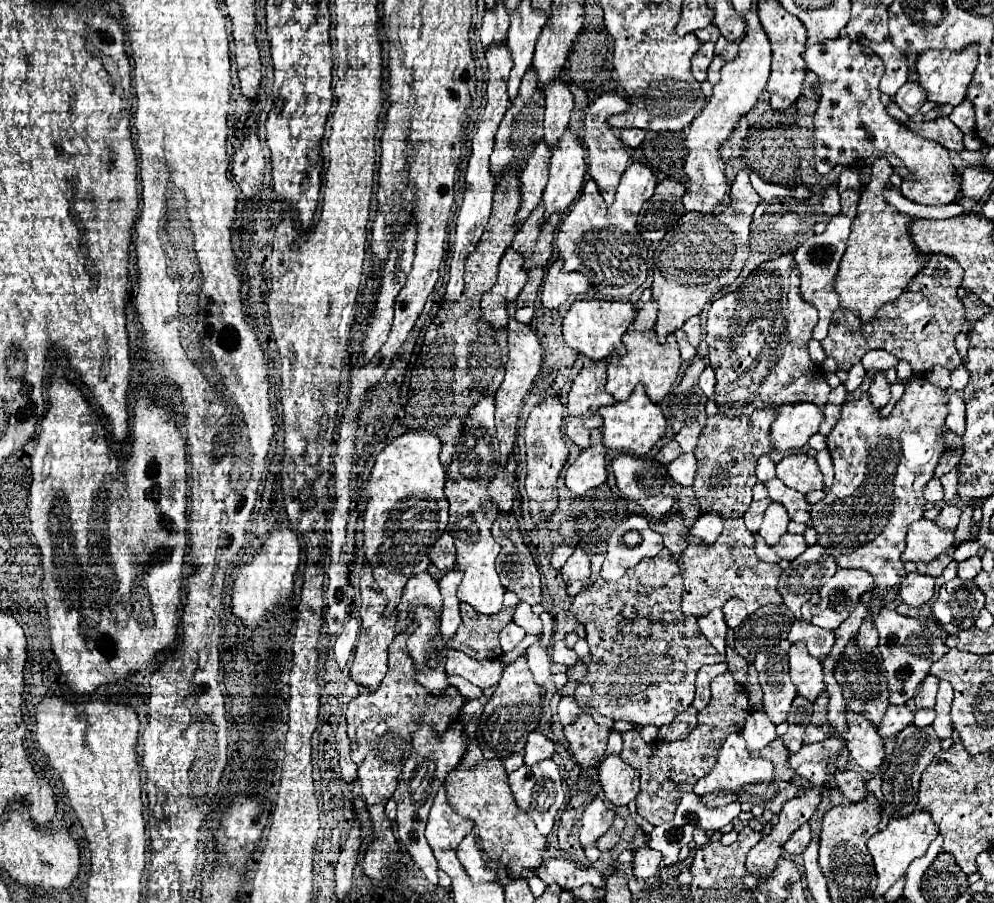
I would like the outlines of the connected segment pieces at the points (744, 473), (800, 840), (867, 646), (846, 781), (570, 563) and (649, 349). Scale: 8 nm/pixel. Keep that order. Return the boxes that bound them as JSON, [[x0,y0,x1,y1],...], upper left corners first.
[[693,411,775,519],[785,823,811,855],[857,619,877,651],[835,771,867,801],[561,549,591,585],[607,329,681,403]]

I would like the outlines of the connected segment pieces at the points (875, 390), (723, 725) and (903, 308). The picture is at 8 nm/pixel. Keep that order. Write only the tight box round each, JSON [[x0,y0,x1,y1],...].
[[869,373,891,407],[621,671,747,825],[821,255,965,375]]

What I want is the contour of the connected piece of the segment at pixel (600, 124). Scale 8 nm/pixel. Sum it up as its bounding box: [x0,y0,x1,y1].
[571,93,629,205]

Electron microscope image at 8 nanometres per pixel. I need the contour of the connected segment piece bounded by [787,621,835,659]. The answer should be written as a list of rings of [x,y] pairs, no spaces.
[[[795,621],[791,631],[789,631],[789,637],[787,637],[791,643],[797,643],[797,641],[803,641],[807,645],[807,651],[815,657],[815,659],[821,659],[829,653],[829,649],[833,647],[835,643],[835,635],[833,631],[827,631],[827,629],[821,629],[821,627],[815,627],[813,623],[809,621]]]

